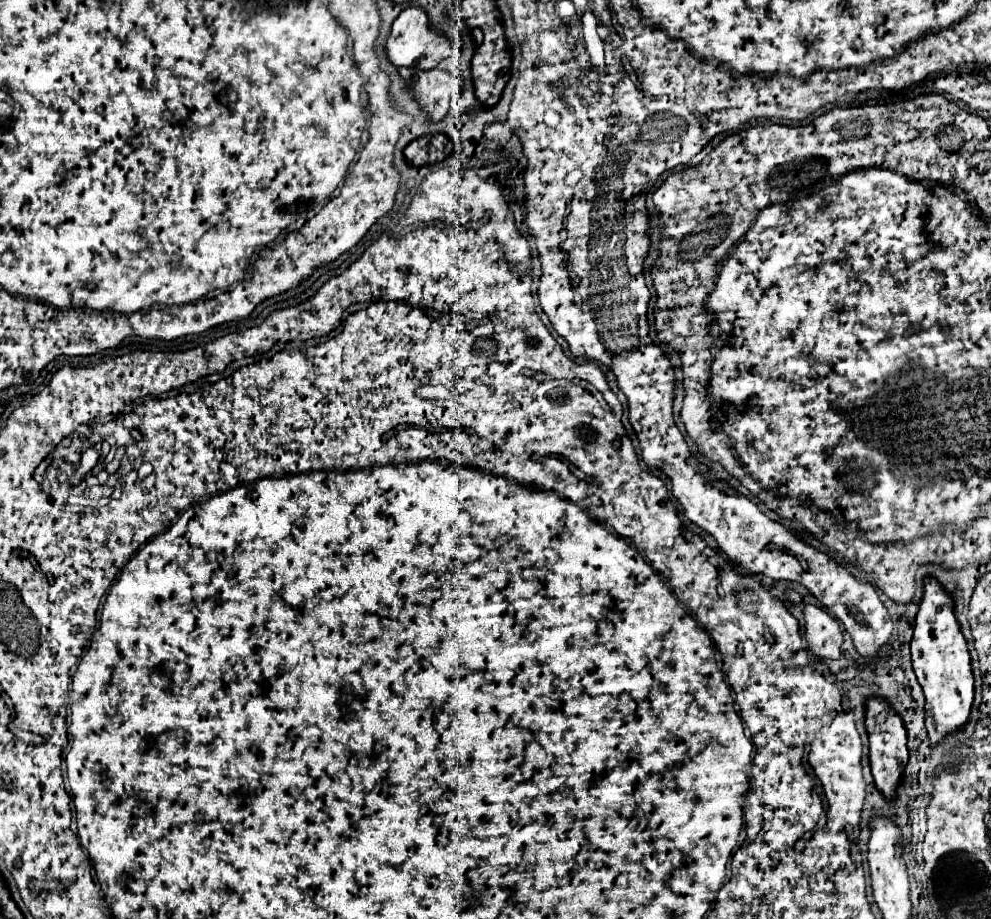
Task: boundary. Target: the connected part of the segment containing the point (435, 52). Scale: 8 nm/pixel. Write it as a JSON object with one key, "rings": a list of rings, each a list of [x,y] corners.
{"rings":[[[405,8],[399,18],[395,18],[393,22],[393,28],[391,28],[391,34],[387,38],[387,44],[385,44],[385,50],[387,50],[387,58],[391,64],[395,66],[411,66],[411,68],[421,68],[421,70],[431,70],[437,66],[439,60],[451,56],[455,50],[453,50],[453,44],[439,36],[437,32],[433,32],[429,28],[429,20],[427,20],[427,14],[421,10],[421,8]]]}

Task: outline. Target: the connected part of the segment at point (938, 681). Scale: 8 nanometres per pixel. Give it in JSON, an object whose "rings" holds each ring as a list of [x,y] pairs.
{"rings":[[[925,578],[925,594],[915,618],[915,634],[911,640],[911,658],[915,676],[925,692],[925,728],[931,748],[937,748],[947,736],[965,730],[975,696],[975,680],[967,642],[953,614],[953,600],[933,578]]]}

